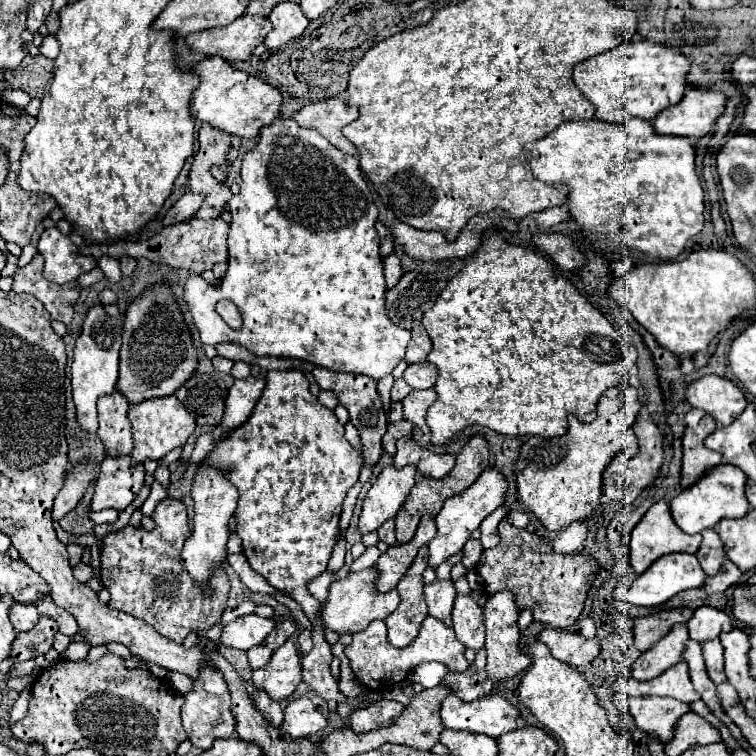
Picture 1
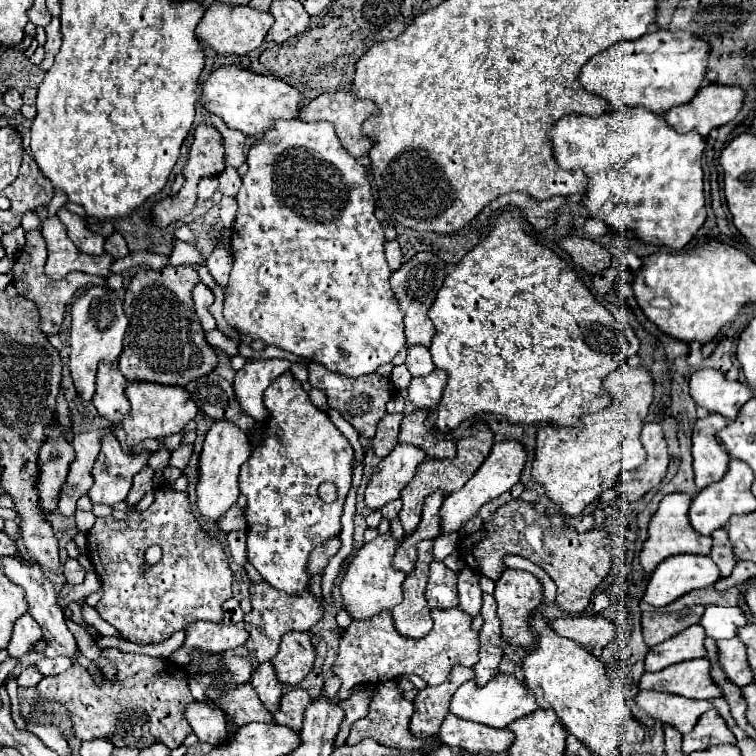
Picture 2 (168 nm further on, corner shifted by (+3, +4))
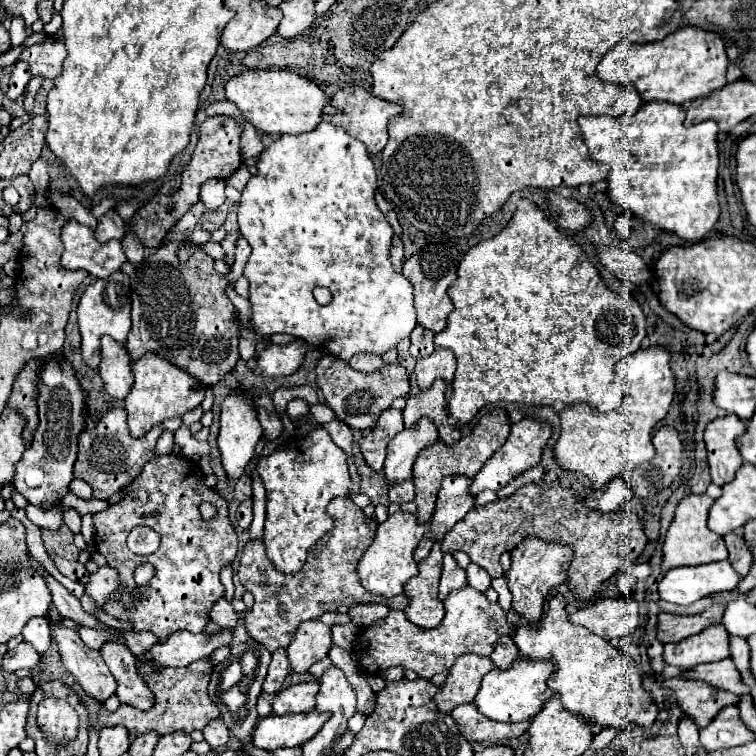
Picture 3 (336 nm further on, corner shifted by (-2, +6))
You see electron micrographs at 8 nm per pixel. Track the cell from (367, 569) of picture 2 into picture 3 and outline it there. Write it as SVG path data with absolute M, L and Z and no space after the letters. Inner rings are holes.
M402 512L390 514L382 524L378 524L376 538L372 546L362 554L358 564L358 576L364 584L364 588L376 596L392 598L402 594L402 586L406 580L418 574L418 564L414 560L414 550L418 542L424 538L424 532L428 532L430 526L418 526L418 518L414 512Z

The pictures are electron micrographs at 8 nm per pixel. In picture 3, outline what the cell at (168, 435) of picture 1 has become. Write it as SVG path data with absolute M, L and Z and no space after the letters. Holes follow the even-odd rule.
M158 354L140 356L136 362L132 362L132 372L136 376L136 382L130 394L124 398L124 408L128 412L128 426L134 438L140 438L154 424L160 424L166 418L184 416L186 410L200 406L204 400L204 390L200 390L202 386L198 384L198 380Z

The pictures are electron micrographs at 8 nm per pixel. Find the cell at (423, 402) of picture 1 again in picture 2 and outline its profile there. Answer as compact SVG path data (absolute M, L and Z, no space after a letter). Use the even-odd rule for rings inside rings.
M435 370L423 378L413 378L409 384L409 390L407 390L411 404L419 410L421 408L427 410L431 416L441 400L441 392L443 392L445 382L447 382L447 374L443 370Z

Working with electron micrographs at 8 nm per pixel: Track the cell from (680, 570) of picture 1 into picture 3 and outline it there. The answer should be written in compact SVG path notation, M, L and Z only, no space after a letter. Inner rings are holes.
M728 560L708 566L682 566L668 570L658 584L660 598L666 602L688 606L716 592L730 592L738 586L738 572Z

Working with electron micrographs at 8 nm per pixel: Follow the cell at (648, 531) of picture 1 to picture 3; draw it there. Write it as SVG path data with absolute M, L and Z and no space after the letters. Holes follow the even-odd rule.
M690 494L680 500L680 504L676 508L676 516L674 516L670 530L666 534L666 540L664 540L664 562L662 562L664 572L678 568L678 566L700 566L700 564L720 562L720 560L728 558L728 550L726 550L722 536L714 534L706 526L708 510L712 508L712 504L714 504L714 498L710 498L706 494Z

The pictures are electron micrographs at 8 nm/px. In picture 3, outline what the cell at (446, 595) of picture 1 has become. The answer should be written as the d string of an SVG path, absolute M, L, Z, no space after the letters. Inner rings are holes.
M444 554L444 566L442 566L442 576L440 576L440 594L438 594L438 598L444 600L450 590L464 588L464 586L468 586L466 570L458 566L458 562L454 560L452 554Z

